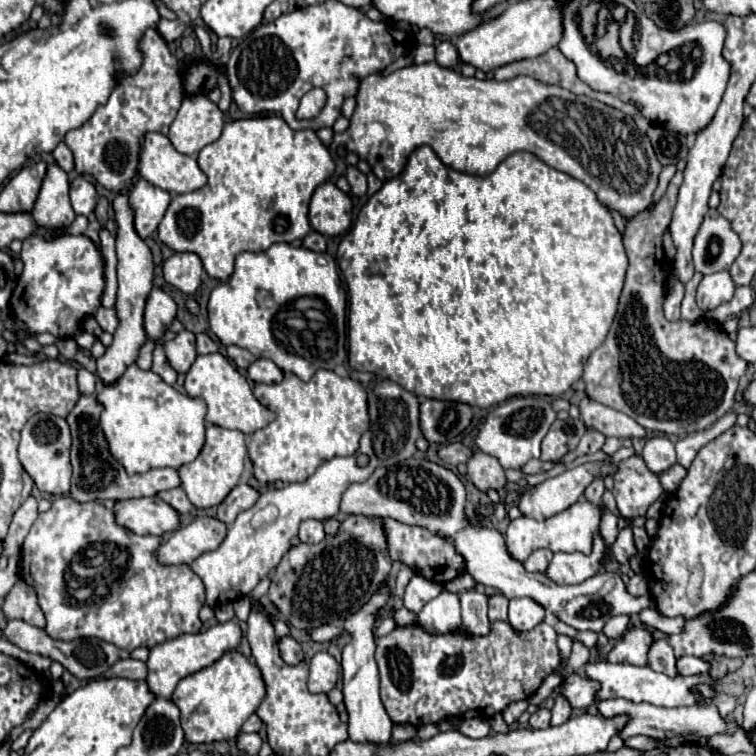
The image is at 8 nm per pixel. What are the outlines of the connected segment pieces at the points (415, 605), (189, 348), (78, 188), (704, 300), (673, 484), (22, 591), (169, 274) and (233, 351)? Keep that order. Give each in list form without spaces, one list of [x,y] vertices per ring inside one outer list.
[[[415,574],[415,576],[411,578],[411,582],[407,584],[407,588],[405,588],[405,596],[403,596],[405,608],[411,610],[411,612],[415,612],[415,614],[419,614],[421,608],[423,608],[429,600],[433,600],[435,596],[439,596],[441,590],[443,590],[441,584],[431,582],[431,580]]]
[[[189,330],[179,332],[173,340],[165,342],[165,352],[167,352],[169,364],[171,364],[179,374],[189,372],[189,368],[193,366],[193,362],[195,362],[195,358],[197,358],[195,334],[189,332]]]
[[[79,176],[71,182],[71,204],[73,204],[75,214],[89,216],[95,210],[97,192],[95,192],[95,186],[87,178]]]
[[[727,270],[703,276],[701,284],[697,286],[697,304],[703,312],[709,312],[717,308],[719,304],[731,300],[735,294],[735,284],[733,278],[729,276]]]
[[[675,464],[675,466],[669,468],[667,472],[659,474],[659,478],[661,478],[661,482],[663,482],[665,494],[673,494],[673,492],[679,488],[681,480],[685,478],[685,474],[687,474],[687,470],[685,470],[683,466],[679,466],[679,464]]]
[[[19,580],[7,594],[7,598],[3,602],[3,614],[7,620],[19,618],[37,628],[45,628],[45,614],[41,612],[39,604],[37,604],[37,594],[23,580]]]
[[[181,252],[173,254],[163,264],[163,276],[165,282],[179,288],[185,294],[195,294],[195,290],[201,286],[201,274],[203,274],[203,262],[193,252]]]
[[[227,346],[227,356],[229,356],[229,360],[233,360],[237,364],[237,368],[241,372],[245,372],[249,368],[249,364],[253,364],[253,360],[255,360],[255,356],[249,350],[239,348],[239,346]]]

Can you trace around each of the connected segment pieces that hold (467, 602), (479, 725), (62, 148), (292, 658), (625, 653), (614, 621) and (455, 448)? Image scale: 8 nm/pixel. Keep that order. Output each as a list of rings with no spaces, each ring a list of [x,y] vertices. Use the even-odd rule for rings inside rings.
[[[477,590],[463,592],[461,596],[461,616],[463,626],[467,626],[475,636],[487,636],[491,632],[491,622],[487,618],[489,596]]]
[[[469,718],[469,720],[463,720],[461,722],[461,728],[459,732],[463,732],[465,736],[469,738],[483,738],[491,732],[491,726],[487,720],[481,720],[481,718]]]
[[[59,142],[59,144],[57,144],[57,148],[53,150],[53,158],[57,160],[57,164],[59,164],[65,172],[73,170],[73,154],[71,154],[71,150],[67,148],[65,142]]]
[[[291,636],[279,640],[279,650],[281,650],[281,658],[289,666],[295,666],[295,664],[299,664],[299,662],[305,660],[305,652],[301,650],[301,644],[295,642]]]
[[[643,626],[629,628],[623,634],[623,638],[613,646],[607,660],[635,664],[635,666],[647,666],[651,644],[653,644],[653,634],[647,628],[643,628]]]
[[[613,616],[607,620],[605,628],[603,628],[603,634],[607,638],[619,638],[629,626],[629,616]]]
[[[461,442],[441,446],[441,450],[439,450],[439,458],[443,458],[445,462],[449,462],[449,464],[453,464],[453,466],[457,466],[457,464],[467,464],[469,456],[473,456],[473,450],[467,448],[465,444],[461,444]]]

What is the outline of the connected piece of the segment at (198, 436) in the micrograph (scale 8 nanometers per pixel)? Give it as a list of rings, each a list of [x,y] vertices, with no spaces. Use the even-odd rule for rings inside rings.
[[[131,364],[127,372],[111,386],[103,386],[97,400],[105,406],[101,426],[111,454],[129,474],[151,468],[181,468],[193,462],[205,444],[205,402],[181,394],[165,384],[155,372],[145,372]]]

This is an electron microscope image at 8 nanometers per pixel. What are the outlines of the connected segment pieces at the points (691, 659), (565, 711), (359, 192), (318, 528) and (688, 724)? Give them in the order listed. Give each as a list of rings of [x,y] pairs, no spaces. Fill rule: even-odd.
[[[683,656],[677,660],[677,670],[683,676],[701,676],[711,672],[711,664],[697,656]]]
[[[557,696],[551,714],[553,714],[553,716],[551,716],[551,726],[561,726],[561,724],[565,724],[565,722],[571,718],[571,706],[569,706],[569,702],[567,702],[565,698]]]
[[[355,166],[347,168],[347,182],[351,186],[351,194],[353,196],[365,196],[365,192],[367,192],[367,178]]]
[[[305,520],[299,528],[299,540],[301,542],[309,542],[309,544],[317,544],[325,538],[325,530],[323,530],[323,522],[321,520]]]
[[[603,700],[597,704],[599,712],[603,716],[615,716],[615,714],[629,714],[629,724],[619,732],[619,736],[625,740],[629,736],[649,736],[649,738],[679,738],[679,736],[717,736],[717,734],[733,734],[739,730],[735,720],[723,718],[715,704],[693,704],[693,706],[679,706],[679,708],[657,708],[651,704],[633,704],[627,700]]]

